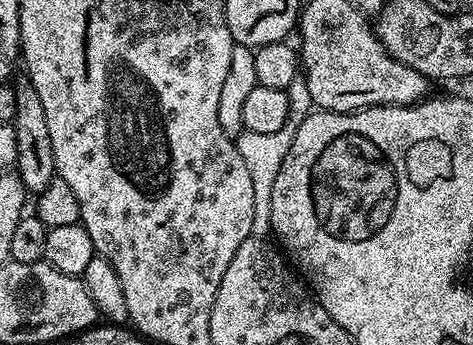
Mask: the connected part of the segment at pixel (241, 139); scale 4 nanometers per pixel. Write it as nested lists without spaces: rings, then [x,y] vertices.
[[[303,74],[294,77],[287,89],[290,101],[290,117],[282,129],[275,133],[250,133],[243,130],[235,136],[234,142],[238,153],[242,153],[242,161],[246,161],[246,169],[250,173],[250,182],[254,188],[254,225],[252,234],[256,237],[264,237],[271,232],[270,221],[270,197],[274,197],[274,181],[278,177],[278,169],[282,169],[282,161],[286,161],[286,153],[290,153],[290,145],[294,141],[294,133],[297,127],[307,115],[311,115],[314,104],[310,97],[310,85],[306,85]]]

